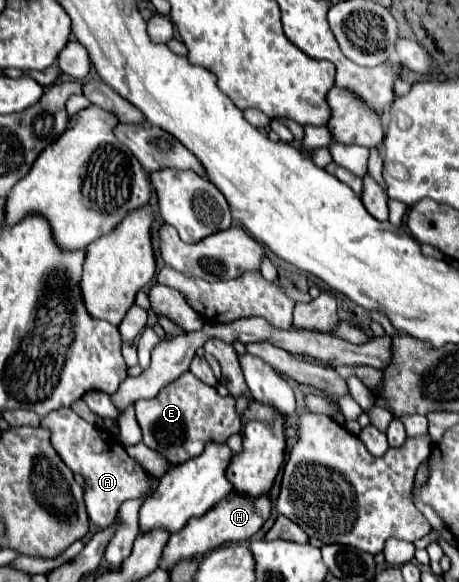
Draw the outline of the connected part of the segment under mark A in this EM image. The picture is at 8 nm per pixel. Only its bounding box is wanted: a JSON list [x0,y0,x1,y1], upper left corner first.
[40,408,152,528]

